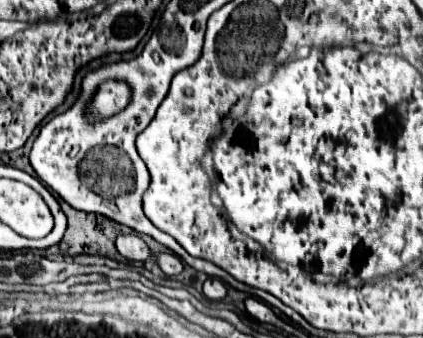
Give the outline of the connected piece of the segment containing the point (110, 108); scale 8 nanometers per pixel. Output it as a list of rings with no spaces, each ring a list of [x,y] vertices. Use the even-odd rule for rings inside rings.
[[[107,79],[103,81],[97,91],[93,93],[89,105],[87,105],[87,121],[97,123],[105,121],[119,111],[123,111],[131,103],[131,87],[125,81]]]

